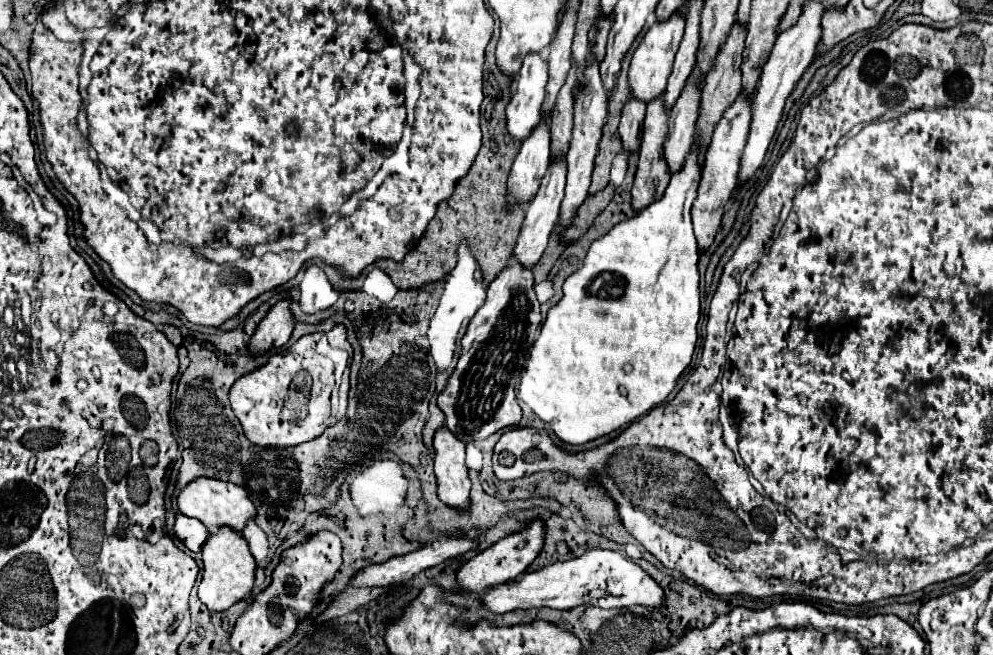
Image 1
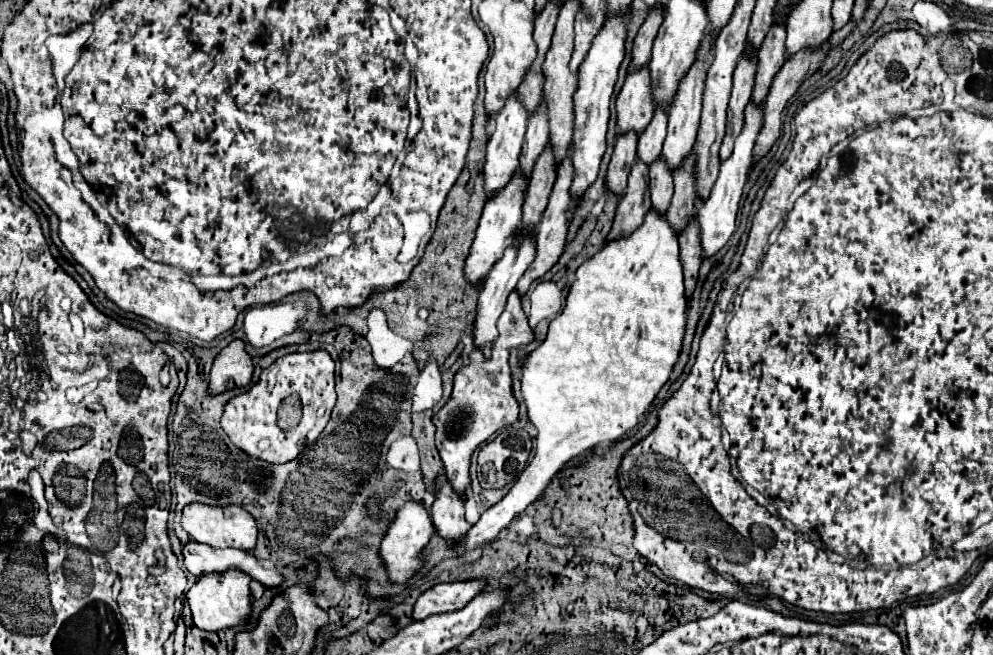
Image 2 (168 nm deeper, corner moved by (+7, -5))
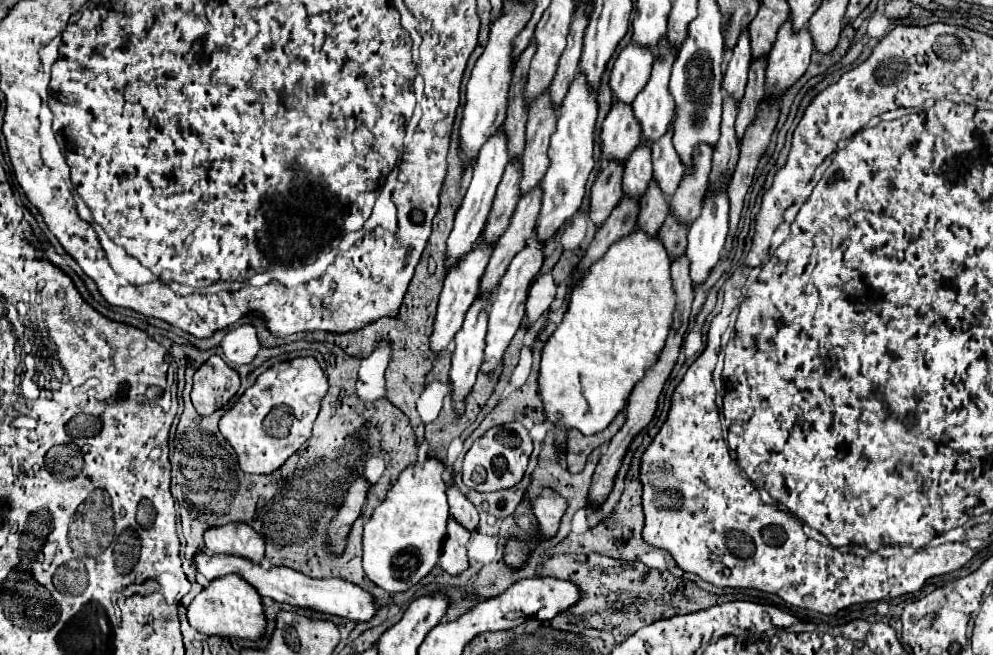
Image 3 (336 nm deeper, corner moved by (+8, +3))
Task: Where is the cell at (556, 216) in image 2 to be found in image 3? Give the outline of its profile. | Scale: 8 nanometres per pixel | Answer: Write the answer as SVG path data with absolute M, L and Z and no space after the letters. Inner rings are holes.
M531 236L531 240L527 242L527 246L523 248L523 252L519 252L513 262L509 264L505 276L501 278L495 294L493 294L493 304L489 308L489 330L487 330L487 346L485 346L485 360L497 360L501 362L503 352L507 350L511 338L515 336L515 332L521 326L521 320L525 316L525 302L527 302L527 290L531 280L537 276L537 272L541 270L543 264L543 246L537 242L535 236Z

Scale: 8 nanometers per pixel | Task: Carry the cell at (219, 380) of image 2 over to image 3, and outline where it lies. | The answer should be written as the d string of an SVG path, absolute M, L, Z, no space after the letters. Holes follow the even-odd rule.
M213 354L193 376L191 402L201 416L223 408L239 390L239 374Z

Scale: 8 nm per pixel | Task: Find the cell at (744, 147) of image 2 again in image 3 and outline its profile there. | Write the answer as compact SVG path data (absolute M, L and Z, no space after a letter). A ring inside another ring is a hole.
M719 188L719 190L711 190L707 192L705 196L705 204L703 204L703 210L701 210L701 216L691 224L689 232L687 232L687 260L689 260L689 276L691 276L691 282L693 282L693 288L703 284L709 276L709 272L713 270L713 266L721 260L721 252L723 252L723 244L725 244L725 238L727 238L727 190L725 188Z

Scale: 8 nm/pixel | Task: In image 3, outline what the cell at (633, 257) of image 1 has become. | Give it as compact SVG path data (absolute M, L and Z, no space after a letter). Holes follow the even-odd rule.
M633 230L633 234L615 242L573 288L563 322L545 344L541 356L539 394L545 404L545 416L551 422L577 428L583 436L593 436L609 426L617 412L627 406L635 382L643 378L647 366L655 364L655 354L659 354L669 334L671 314L675 310L669 268L671 260L663 244L657 238L647 238L647 234Z

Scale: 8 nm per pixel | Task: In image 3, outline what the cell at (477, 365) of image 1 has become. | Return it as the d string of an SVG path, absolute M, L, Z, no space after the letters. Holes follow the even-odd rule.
M455 486L449 488L447 496L449 496L449 506L451 506L451 516L469 532L477 530L479 528L479 514L477 514L475 506Z

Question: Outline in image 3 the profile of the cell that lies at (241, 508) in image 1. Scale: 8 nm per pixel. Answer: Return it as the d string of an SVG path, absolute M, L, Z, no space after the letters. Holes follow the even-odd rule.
M227 524L223 528L205 532L205 546L211 554L233 554L251 560L253 564L261 564L265 558L265 542L263 538L247 524Z

